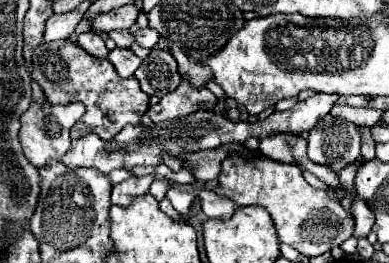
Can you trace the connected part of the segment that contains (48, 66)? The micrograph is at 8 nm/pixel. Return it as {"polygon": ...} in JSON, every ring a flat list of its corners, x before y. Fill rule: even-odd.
{"polygon":[[55,41,41,43,33,51,33,67,31,75,41,85,45,99,49,103,71,103,81,101,89,111,95,111,95,125,87,125,83,121,75,123,71,129,73,137,83,137,95,131,101,139,113,139,125,125,139,125,141,117,149,109,149,95,141,91,139,81,135,77,121,79,111,65,109,59,97,59,71,41]]}

